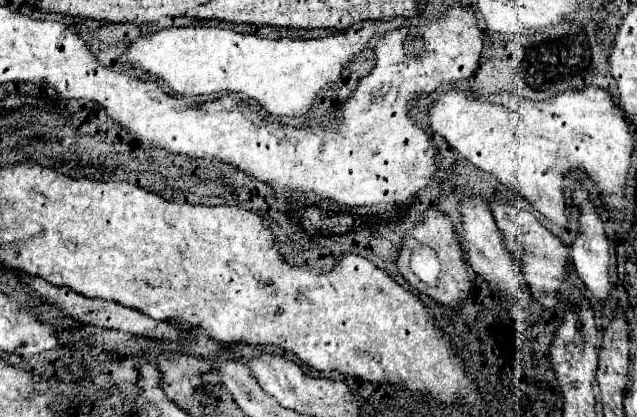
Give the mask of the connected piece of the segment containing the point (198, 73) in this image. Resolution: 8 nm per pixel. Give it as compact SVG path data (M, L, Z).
M373 20L319 40L267 40L225 28L171 26L131 42L117 62L139 66L159 76L171 90L183 96L241 92L257 100L273 116L305 116L313 104L321 102L325 90L341 78L347 62L359 54L375 34L377 24Z

